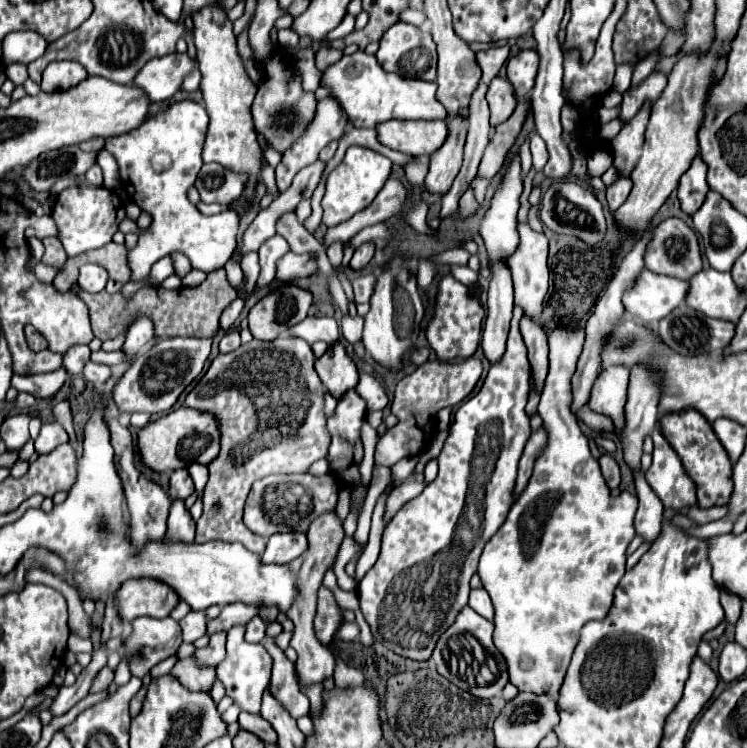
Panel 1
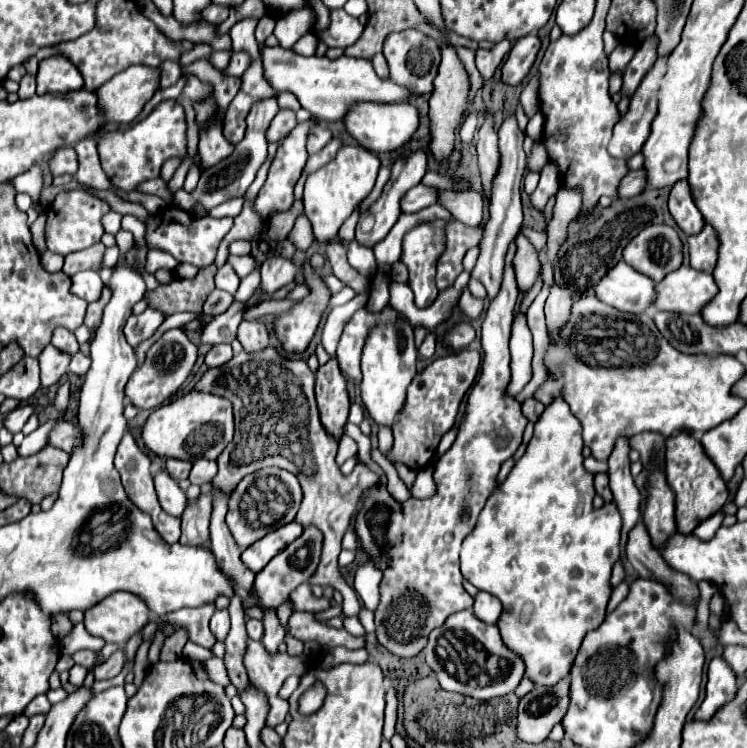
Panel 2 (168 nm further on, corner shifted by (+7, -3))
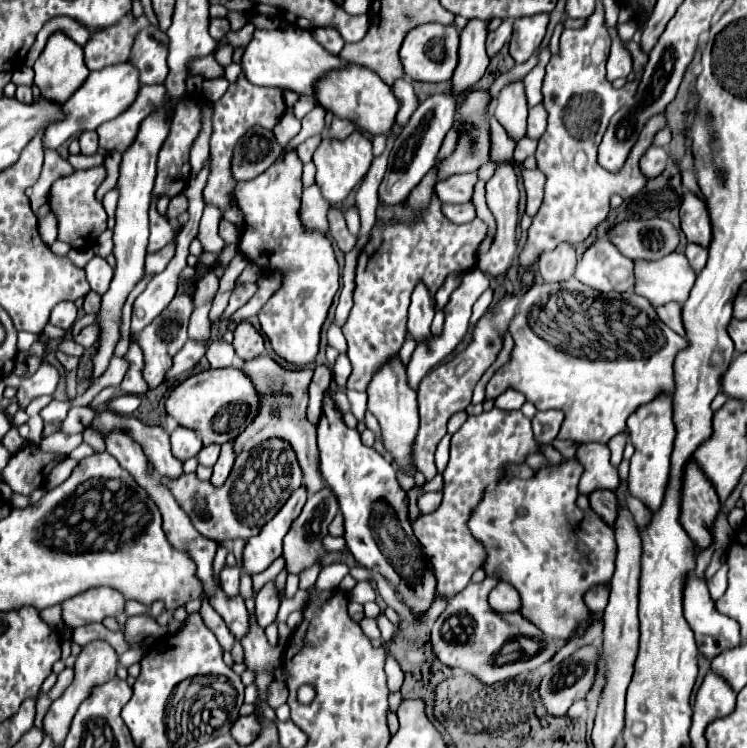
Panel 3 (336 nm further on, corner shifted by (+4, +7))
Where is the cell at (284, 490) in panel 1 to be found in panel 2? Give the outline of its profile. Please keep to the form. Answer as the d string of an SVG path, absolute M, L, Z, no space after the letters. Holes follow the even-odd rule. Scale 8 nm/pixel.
M264 468L256 474L248 474L240 480L236 490L228 500L226 524L240 548L252 546L266 534L294 522L296 512L302 502L302 488L294 474L280 468Z

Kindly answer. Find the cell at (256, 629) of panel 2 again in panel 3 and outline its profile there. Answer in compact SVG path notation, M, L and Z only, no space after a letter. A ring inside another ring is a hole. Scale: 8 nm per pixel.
M269 580L255 596L255 612L259 626L267 628L269 624L273 624L277 610L279 610L279 596L275 592L275 580Z

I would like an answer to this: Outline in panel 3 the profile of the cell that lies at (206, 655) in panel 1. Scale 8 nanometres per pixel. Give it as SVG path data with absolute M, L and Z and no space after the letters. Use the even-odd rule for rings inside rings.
M225 566L225 568L221 570L219 578L221 578L221 586L223 586L223 590L227 592L227 596L239 594L239 576L241 576L239 566Z

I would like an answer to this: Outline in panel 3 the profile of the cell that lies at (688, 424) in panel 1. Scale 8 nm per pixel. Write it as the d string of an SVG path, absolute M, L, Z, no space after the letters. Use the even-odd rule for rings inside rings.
M691 460L683 476L683 496L681 496L681 524L691 536L693 544L701 550L709 548L713 542L711 528L721 510L717 492L699 466Z

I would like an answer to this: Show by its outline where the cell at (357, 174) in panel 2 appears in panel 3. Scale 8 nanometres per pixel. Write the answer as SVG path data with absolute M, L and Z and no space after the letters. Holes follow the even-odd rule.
M355 130L353 134L349 134L349 136L343 138L343 140L323 136L323 138L321 138L321 144L319 144L317 150L313 152L313 164L315 164L315 168L317 168L315 180L317 180L317 184L321 186L321 192L323 192L323 196L327 198L327 202L329 202L329 204L339 204L339 202L343 202L343 200L349 196L349 192L363 180L363 176L367 174L371 162L373 162L371 142L369 142L359 130Z

